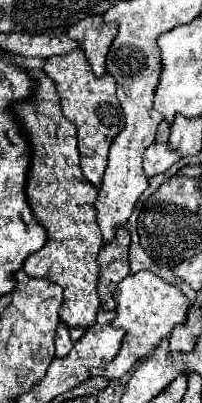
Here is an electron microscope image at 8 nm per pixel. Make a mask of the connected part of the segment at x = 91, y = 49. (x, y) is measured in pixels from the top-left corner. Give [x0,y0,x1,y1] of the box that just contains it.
[69,16,117,76]

